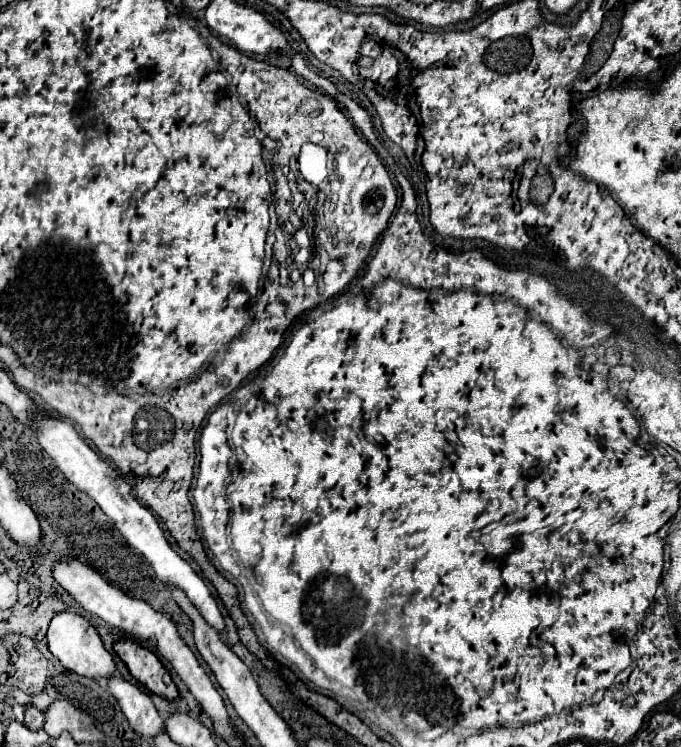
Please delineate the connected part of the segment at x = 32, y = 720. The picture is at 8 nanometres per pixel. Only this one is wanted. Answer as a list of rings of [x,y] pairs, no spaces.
[[[26,705],[26,711],[24,711],[24,725],[30,727],[32,731],[38,731],[38,729],[42,727],[42,723],[44,723],[42,711],[38,711],[38,709],[32,707],[32,705]]]

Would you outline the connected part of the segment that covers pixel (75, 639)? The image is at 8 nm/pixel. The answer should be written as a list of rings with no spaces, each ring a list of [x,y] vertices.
[[[60,611],[52,617],[50,627],[48,627],[48,647],[52,651],[54,657],[60,659],[60,663],[70,669],[76,671],[78,675],[84,677],[110,677],[116,669],[112,655],[104,649],[98,631],[80,615],[76,613],[68,613],[68,611]]]

